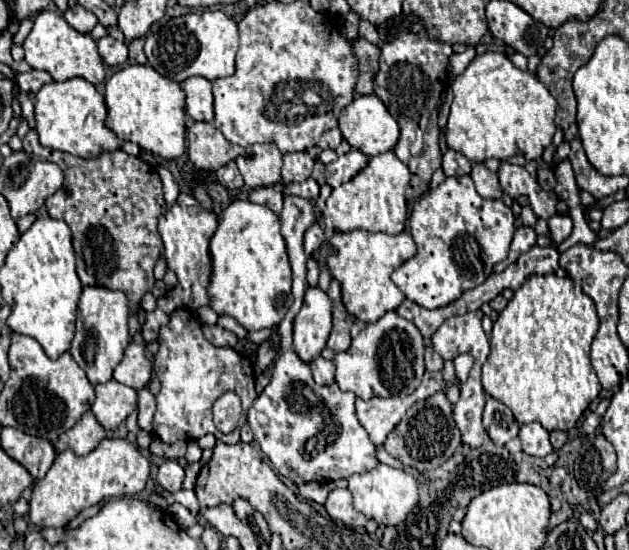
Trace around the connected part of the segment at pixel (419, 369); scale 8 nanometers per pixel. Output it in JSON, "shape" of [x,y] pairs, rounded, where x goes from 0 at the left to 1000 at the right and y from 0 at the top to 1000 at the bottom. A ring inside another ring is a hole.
{"shape":[[[630,567],[610,571],[601,585],[585,589],[550,640],[534,644],[534,698],[541,709],[556,709],[576,727],[591,720],[620,724],[652,720],[671,695],[674,680],[674,622],[655,585],[645,585]]]}

